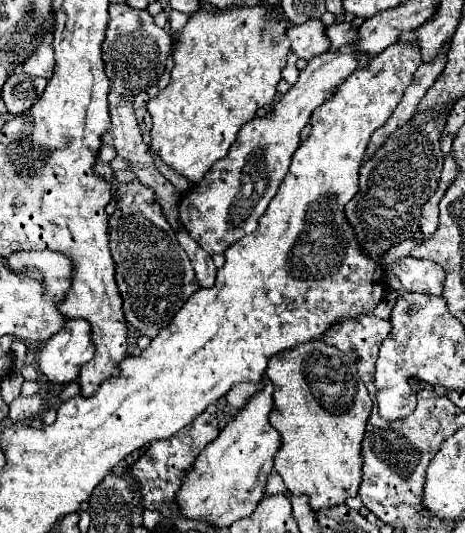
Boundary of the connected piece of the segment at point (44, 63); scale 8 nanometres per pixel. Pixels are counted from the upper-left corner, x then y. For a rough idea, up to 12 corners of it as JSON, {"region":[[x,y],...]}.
{"region":[[51,36],[23,64],[29,76],[51,78],[55,68]]}

